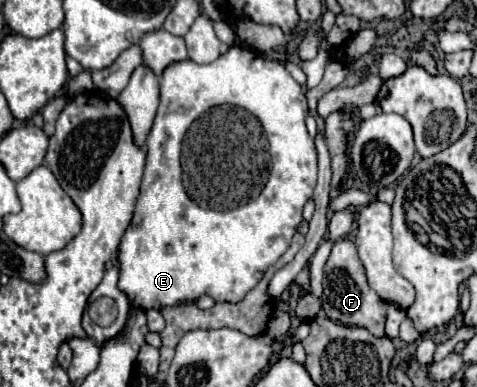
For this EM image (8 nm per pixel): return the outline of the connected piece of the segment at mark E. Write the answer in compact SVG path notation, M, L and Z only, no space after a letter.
M232 46L224 56L216 58L212 64L192 64L184 60L180 64L170 64L162 78L160 78L160 106L152 126L152 132L146 140L146 170L144 180L136 204L136 212L132 218L130 228L122 236L118 248L118 262L120 262L120 282L118 288L130 298L132 306L150 310L150 308L164 308L184 300L196 300L200 294L210 294L216 302L236 302L248 290L252 290L262 274L286 252L296 232L296 226L302 222L304 204L312 198L316 186L316 146L306 130L306 90L290 76L290 72L276 60L266 60L262 54L244 48Z

